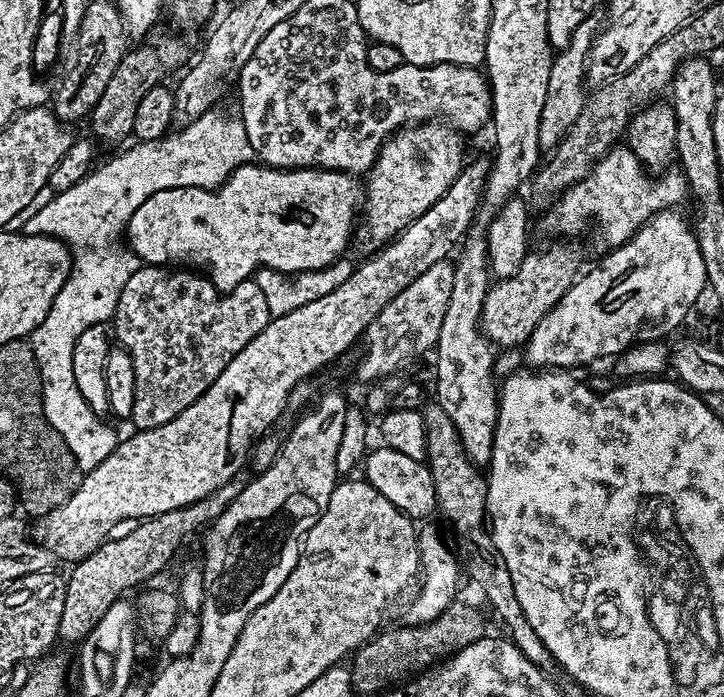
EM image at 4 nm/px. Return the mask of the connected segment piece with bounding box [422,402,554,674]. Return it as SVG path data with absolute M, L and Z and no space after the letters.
M432 402L427 405L422 412L424 426L427 430L427 454L425 461L432 474L434 483L434 492L436 492L436 507L438 514L450 524L455 536L454 551L457 559L460 561L461 571L480 588L497 616L504 622L507 639L518 646L518 650L522 650L522 654L530 662L534 662L534 666L538 666L540 671L548 674L551 668L554 668L554 661L550 650L546 650L546 646L542 642L542 638L538 638L538 634L534 634L534 626L530 626L527 622L525 611L519 605L518 596L514 591L514 582L511 581L510 572L506 567L506 562L501 556L495 555L496 547L493 544L493 538L489 534L487 525L487 508L485 506L486 494L488 493L487 479L483 473L468 459L465 454L465 448L460 443L458 432L454 428L453 422L447 417L446 412L442 410L439 404Z

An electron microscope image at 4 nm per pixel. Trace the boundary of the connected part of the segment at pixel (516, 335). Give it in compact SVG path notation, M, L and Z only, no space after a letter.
M552 244L541 252L529 251L527 258L518 266L518 274L514 274L505 280L496 280L489 287L486 298L482 302L482 314L480 315L480 329L484 337L493 345L501 344L504 348L516 348L527 345L530 334L534 334L534 326L546 318L546 314L565 296L570 286L576 283L580 268L580 256L568 244Z

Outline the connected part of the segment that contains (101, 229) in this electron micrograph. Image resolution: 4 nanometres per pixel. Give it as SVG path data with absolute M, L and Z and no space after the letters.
M220 110L204 112L202 118L157 141L133 145L120 150L125 152L110 157L105 164L97 163L70 190L49 195L49 200L44 205L41 203L22 225L24 235L52 236L68 245L72 254L68 281L54 306L50 306L50 314L32 331L30 343L40 371L44 413L74 454L81 473L94 470L98 462L116 449L118 435L110 425L104 424L108 422L86 406L86 398L78 391L78 382L74 382L74 342L78 342L82 330L111 321L118 298L122 298L122 286L142 266L140 257L122 243L134 210L150 194L158 194L158 190L208 186L213 183L212 168L235 170L256 160L256 151L250 146L250 138L246 138L243 122L235 115L224 117Z

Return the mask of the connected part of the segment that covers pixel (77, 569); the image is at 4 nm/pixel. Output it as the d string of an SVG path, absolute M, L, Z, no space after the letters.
M236 477L214 490L213 494L208 494L206 498L199 499L190 506L139 521L124 536L117 535L105 540L94 554L77 561L66 578L66 600L58 632L61 641L73 646L84 641L113 602L123 597L128 592L126 590L160 573L175 556L184 540L200 528L202 530L211 525L225 512L226 507L242 492L245 483L243 477Z

